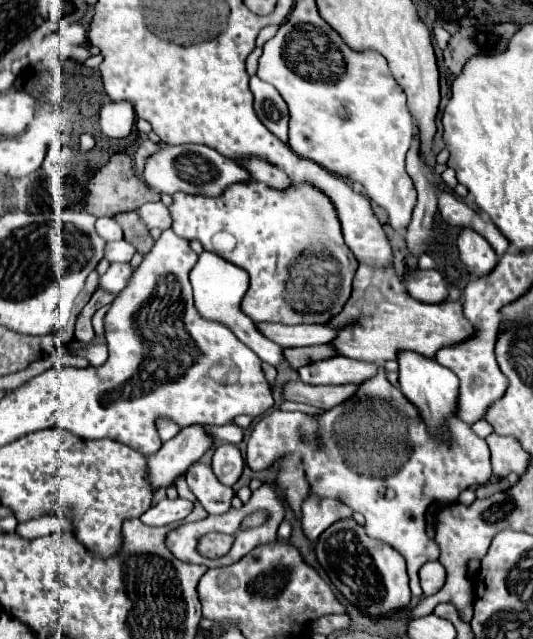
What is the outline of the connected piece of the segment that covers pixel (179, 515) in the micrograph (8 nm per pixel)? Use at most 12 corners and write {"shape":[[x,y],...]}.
{"shape":[[162,499],[140,519],[162,527],[184,521],[192,503],[186,499]]}

